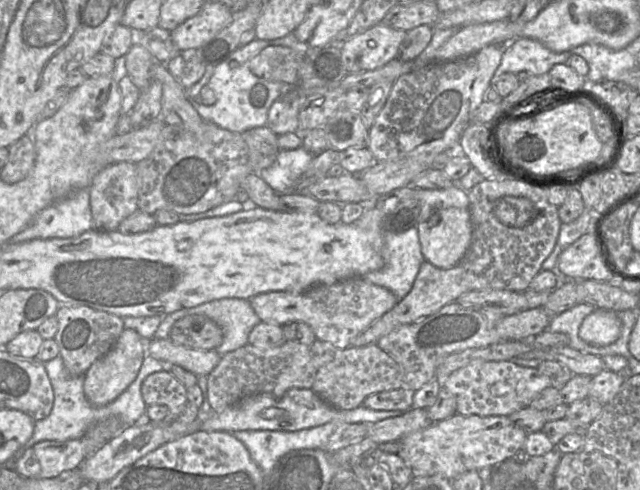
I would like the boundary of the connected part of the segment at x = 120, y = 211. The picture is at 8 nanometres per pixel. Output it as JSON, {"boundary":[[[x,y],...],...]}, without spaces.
{"boundary":[[[116,162],[98,172],[89,186],[90,208],[94,229],[113,231],[138,209],[137,163]]]}

